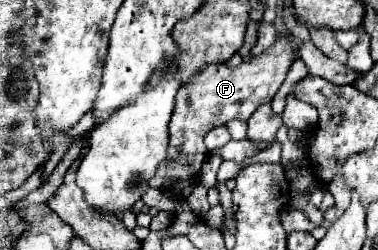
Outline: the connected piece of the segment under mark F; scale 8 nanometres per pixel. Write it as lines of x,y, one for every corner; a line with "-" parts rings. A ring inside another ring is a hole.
282,31
278,33
276,43
262,55
242,61
236,67
210,65
204,71
200,71
190,85
180,87
176,93
176,105
168,125
168,133
170,133
168,157
160,163
156,175
150,179
150,187
170,189
178,181
190,181
190,179
194,181
200,175
204,159
208,157
208,151
204,149
204,135
210,129
218,125
226,125
232,119
248,121
248,117
262,103
270,103
276,91
280,89
294,59
296,55
292,49
290,33

